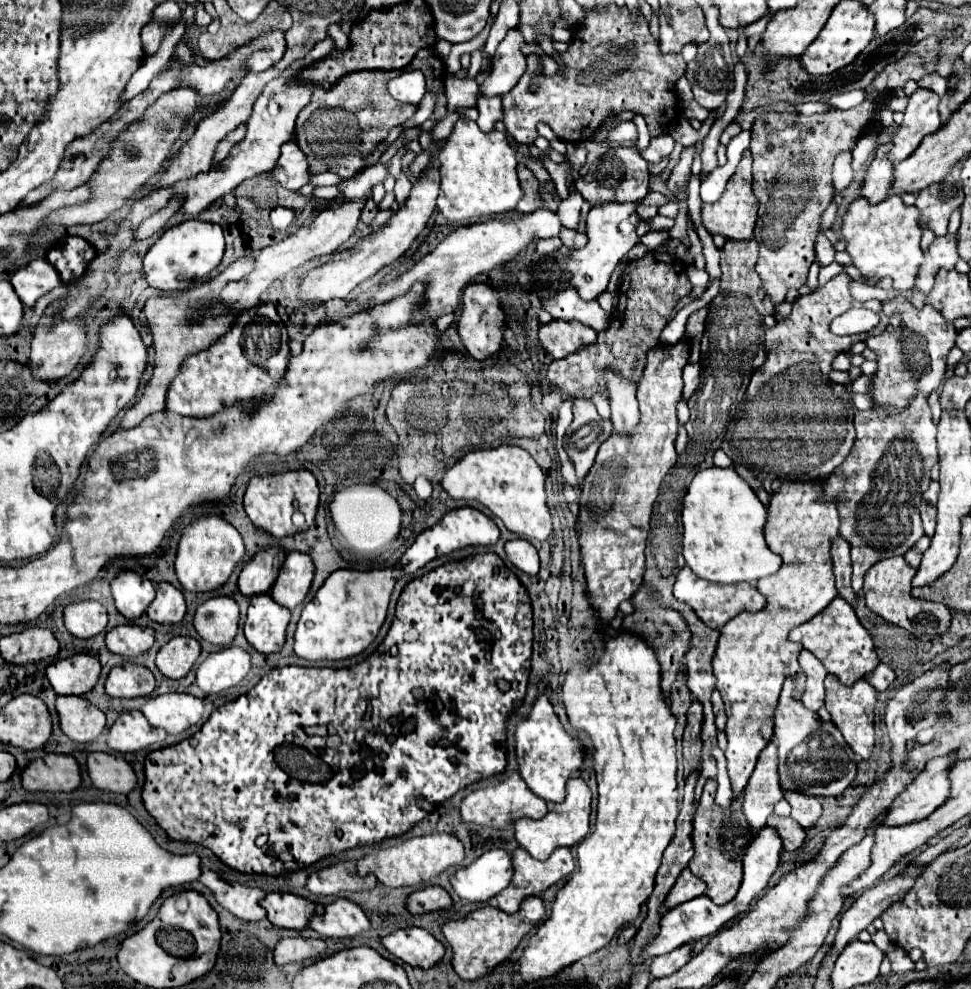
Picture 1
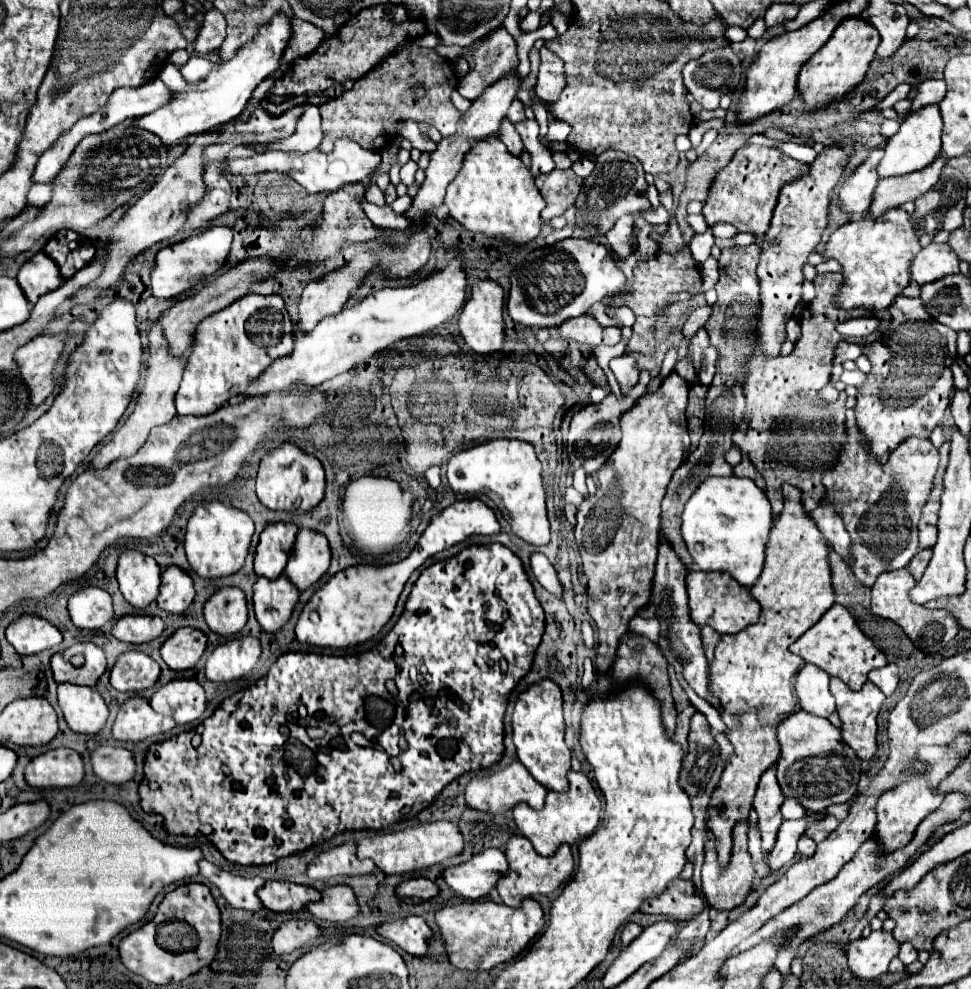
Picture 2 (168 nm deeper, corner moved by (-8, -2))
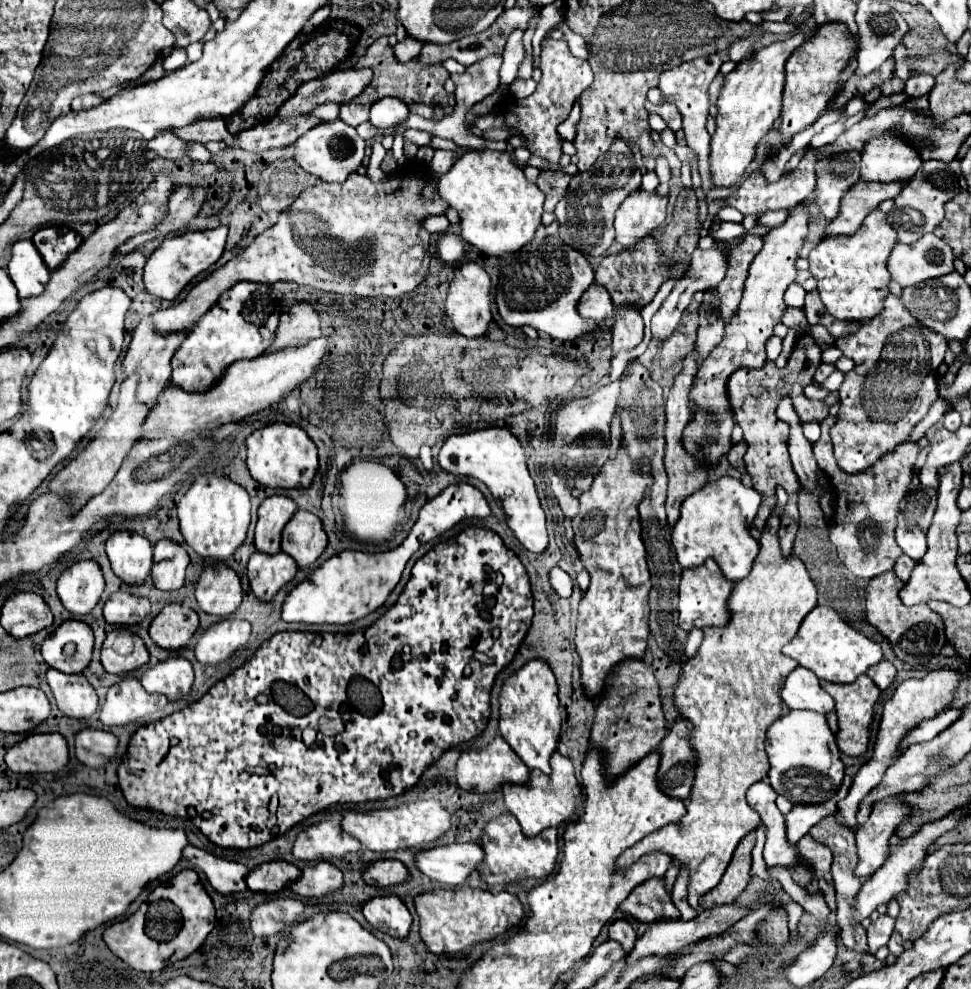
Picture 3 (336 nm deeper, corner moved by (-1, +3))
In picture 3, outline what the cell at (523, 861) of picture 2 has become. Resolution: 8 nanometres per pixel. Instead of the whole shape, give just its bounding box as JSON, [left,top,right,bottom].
[476,814,558,886]

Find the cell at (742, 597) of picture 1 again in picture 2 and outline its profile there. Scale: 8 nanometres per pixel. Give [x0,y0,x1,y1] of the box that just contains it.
[687,571,761,633]

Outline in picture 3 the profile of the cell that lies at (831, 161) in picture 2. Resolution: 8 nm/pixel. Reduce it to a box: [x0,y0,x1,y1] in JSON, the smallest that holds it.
[682,206,808,466]

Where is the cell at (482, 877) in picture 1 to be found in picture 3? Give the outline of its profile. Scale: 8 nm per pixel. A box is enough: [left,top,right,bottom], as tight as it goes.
[414,844,484,888]

